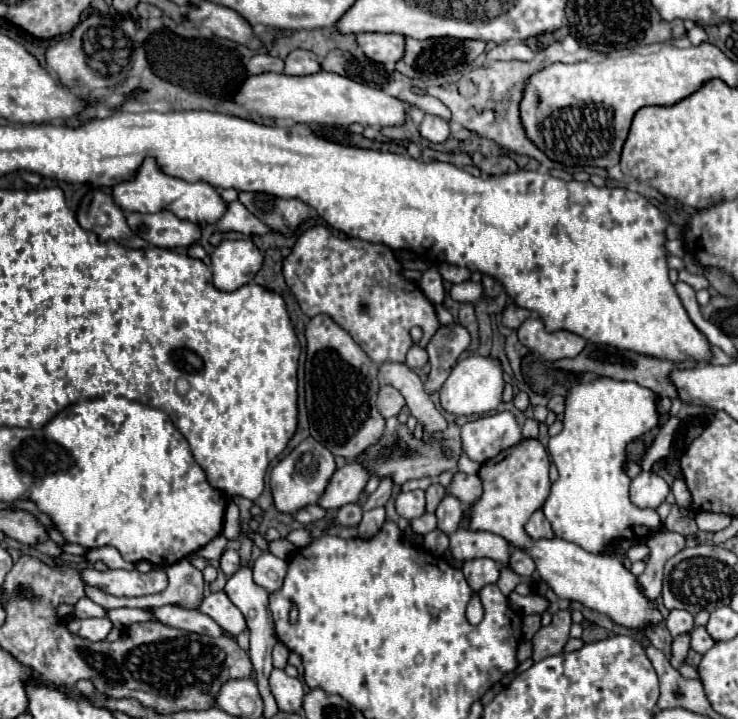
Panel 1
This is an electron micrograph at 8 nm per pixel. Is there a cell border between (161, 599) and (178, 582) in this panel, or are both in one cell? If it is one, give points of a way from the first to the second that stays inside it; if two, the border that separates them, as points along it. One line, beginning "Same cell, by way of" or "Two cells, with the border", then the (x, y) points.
Same cell, by way of (172, 592)

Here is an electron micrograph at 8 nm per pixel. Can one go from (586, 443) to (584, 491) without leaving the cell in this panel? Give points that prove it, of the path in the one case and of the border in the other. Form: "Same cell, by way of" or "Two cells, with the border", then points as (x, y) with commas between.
Same cell, by way of (586, 467)

